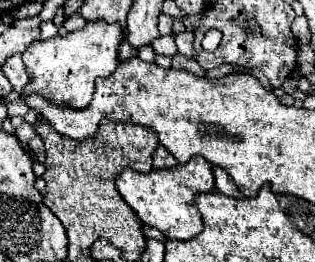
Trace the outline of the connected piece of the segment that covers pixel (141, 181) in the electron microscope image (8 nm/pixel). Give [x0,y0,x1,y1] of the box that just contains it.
[116,156,214,240]

